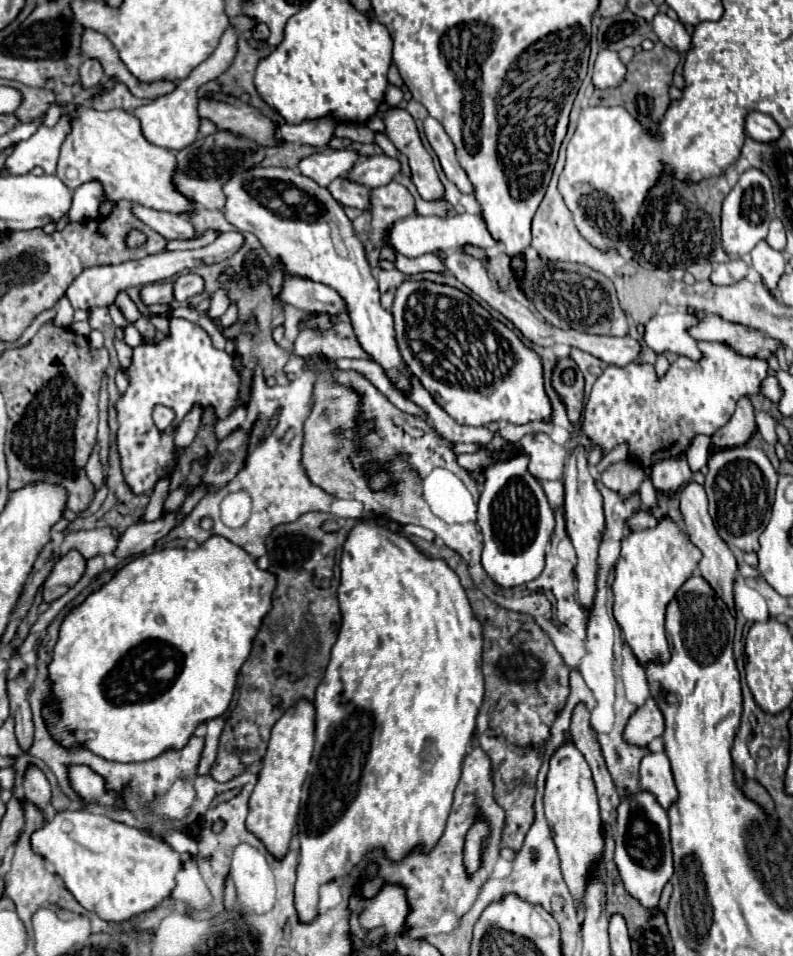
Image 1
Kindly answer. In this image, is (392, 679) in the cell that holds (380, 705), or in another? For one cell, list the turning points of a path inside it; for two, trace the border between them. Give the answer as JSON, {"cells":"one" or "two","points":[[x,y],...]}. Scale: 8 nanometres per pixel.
{"cells":"one","points":[[384,691]]}

